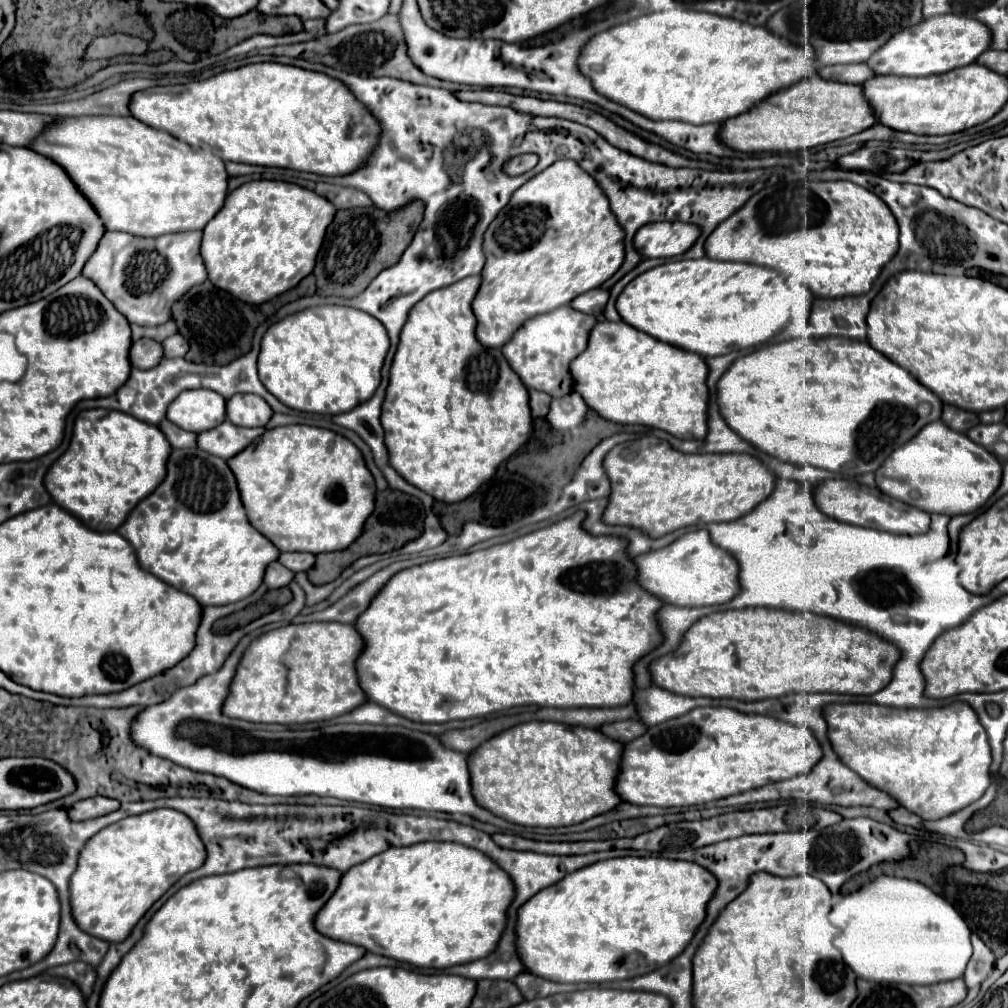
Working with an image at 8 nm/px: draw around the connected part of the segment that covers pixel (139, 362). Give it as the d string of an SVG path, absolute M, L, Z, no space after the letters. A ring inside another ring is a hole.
M141 338L131 346L131 364L133 368L149 370L161 362L161 344L149 338Z

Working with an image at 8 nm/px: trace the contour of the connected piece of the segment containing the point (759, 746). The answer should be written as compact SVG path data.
M695 708L685 716L651 726L647 734L629 742L623 752L621 772L617 776L617 794L623 802L649 806L695 806L719 798L729 798L769 782L787 780L799 774L809 774L823 758L819 740L809 726L795 726L773 716L745 714L733 708Z

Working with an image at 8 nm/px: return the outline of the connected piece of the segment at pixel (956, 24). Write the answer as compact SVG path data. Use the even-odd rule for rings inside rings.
M931 16L913 28L905 28L897 32L881 50L877 50L869 58L869 66L877 74L895 74L895 76L931 76L945 74L955 68L963 68L973 64L991 44L991 30L969 16Z

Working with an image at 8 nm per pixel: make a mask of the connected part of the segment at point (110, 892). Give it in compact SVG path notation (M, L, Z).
M151 810L139 816L129 816L97 832L79 854L75 876L71 878L73 918L87 934L117 942L125 940L143 914L187 872L197 870L205 862L205 844L189 816L179 810Z

